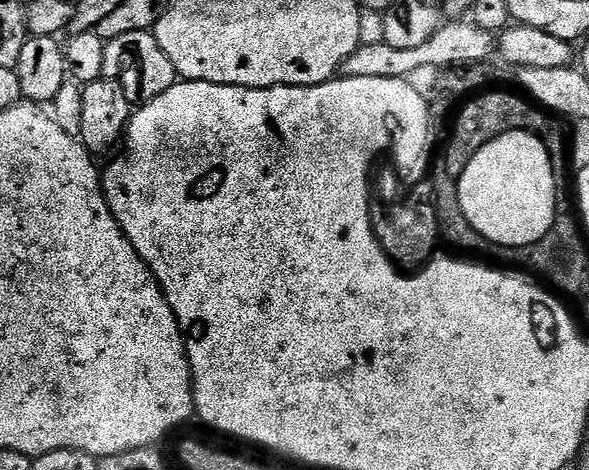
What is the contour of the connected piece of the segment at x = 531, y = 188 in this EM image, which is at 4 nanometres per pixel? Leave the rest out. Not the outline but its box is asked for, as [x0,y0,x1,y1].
[459,128,557,249]

